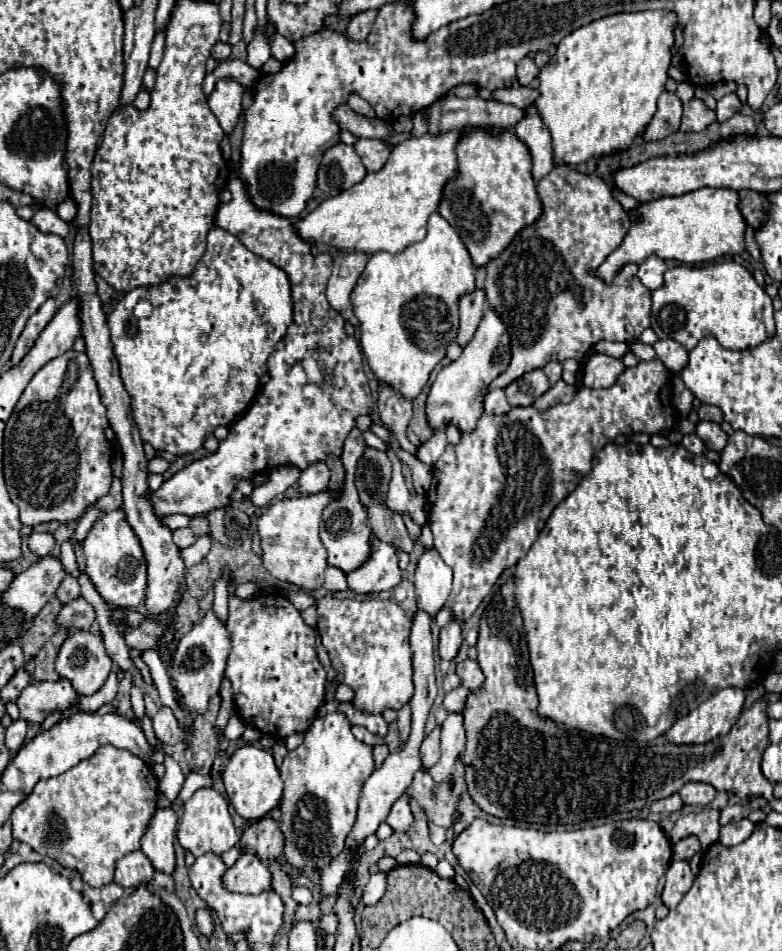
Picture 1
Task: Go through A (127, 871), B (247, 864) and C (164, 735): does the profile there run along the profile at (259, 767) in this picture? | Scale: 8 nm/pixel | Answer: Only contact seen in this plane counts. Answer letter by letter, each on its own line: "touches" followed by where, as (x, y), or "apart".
A: apart
B: apart
C: apart

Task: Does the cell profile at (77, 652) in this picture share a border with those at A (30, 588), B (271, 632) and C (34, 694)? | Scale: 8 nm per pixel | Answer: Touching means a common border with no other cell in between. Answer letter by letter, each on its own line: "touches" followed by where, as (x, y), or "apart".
A: apart
B: apart
C: touches (72, 685)

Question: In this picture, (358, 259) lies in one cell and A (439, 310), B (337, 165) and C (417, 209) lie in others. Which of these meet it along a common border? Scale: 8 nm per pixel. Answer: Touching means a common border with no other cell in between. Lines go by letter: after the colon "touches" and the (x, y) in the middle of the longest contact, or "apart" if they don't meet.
A: touches (353, 290)
B: apart
C: touches (356, 250)

